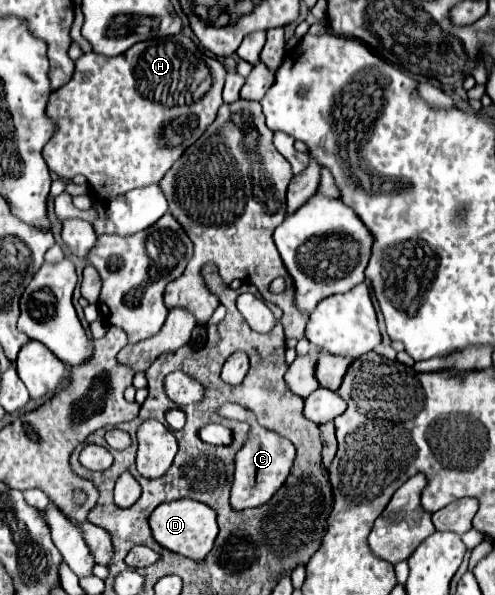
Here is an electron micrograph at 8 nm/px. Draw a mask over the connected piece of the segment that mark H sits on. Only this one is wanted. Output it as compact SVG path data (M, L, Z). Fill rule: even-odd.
M176 34L176 36L168 36L168 38L158 38L158 40L146 40L146 42L140 42L136 46L132 46L130 50L126 50L124 54L120 56L114 56L114 58L108 58L108 56L100 56L96 52L88 52L84 54L82 58L76 60L76 68L74 68L74 74L72 74L72 80L62 86L60 90L52 92L50 94L50 100L48 100L48 106L46 106L46 114L50 120L54 120L56 124L56 132L52 134L52 138L48 140L48 144L44 146L42 150L42 156L50 168L50 172L54 172L60 180L72 180L76 174L82 174L86 176L88 184L92 186L92 196L96 202L104 204L120 194L126 194L128 190L136 188L136 186L148 186L148 184L154 184L158 180L162 180L162 176L172 168L172 164L184 154L184 150L188 146L192 146L202 134L204 130L212 124L212 120L216 120L216 114L218 114L218 108L224 104L222 100L222 88L224 88L224 78L226 78L226 68L222 62L218 62L216 58L210 58L206 56L204 52L198 50L198 46L184 34Z

